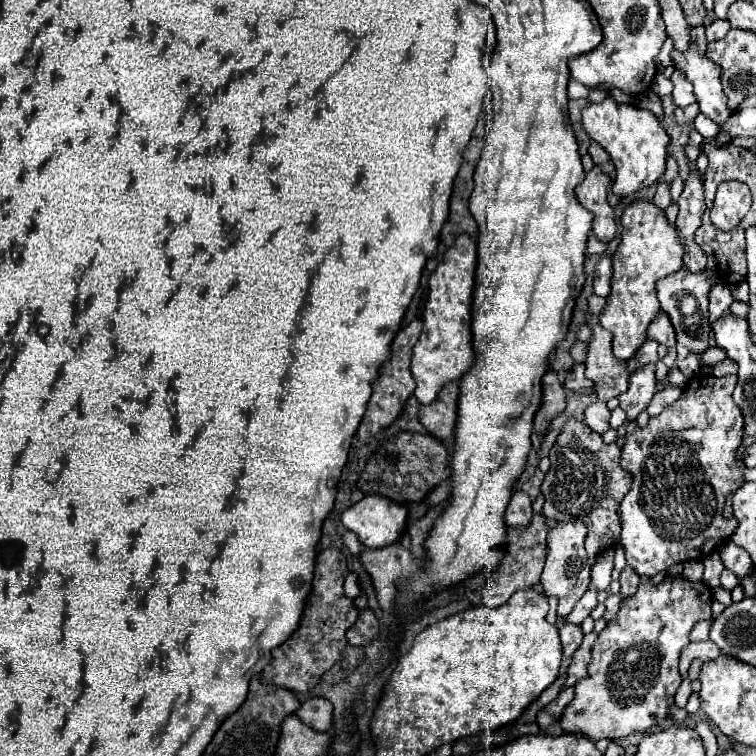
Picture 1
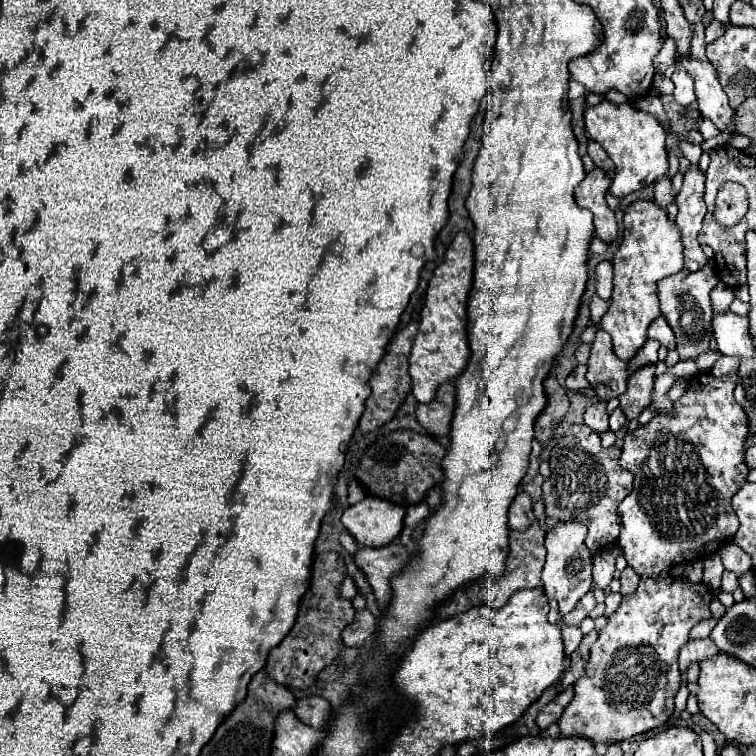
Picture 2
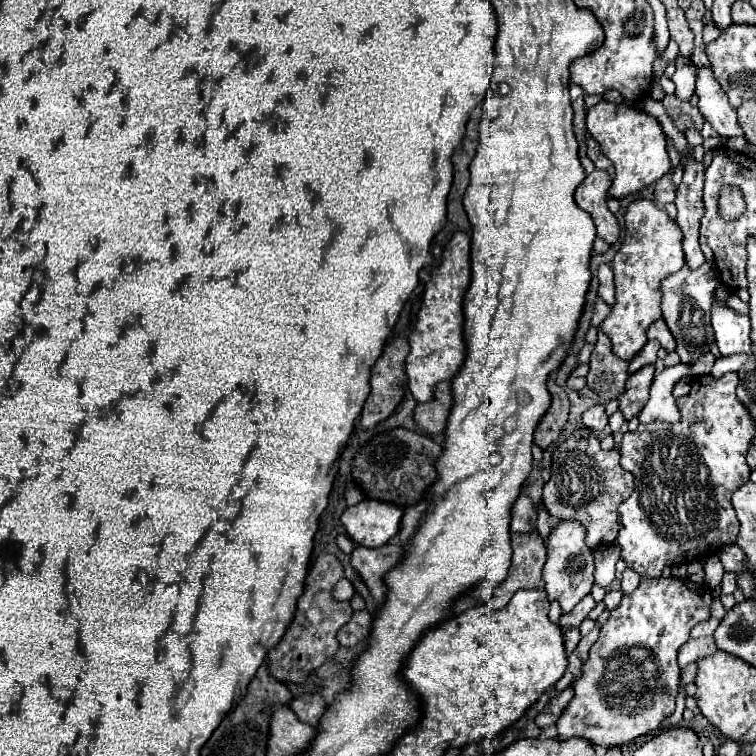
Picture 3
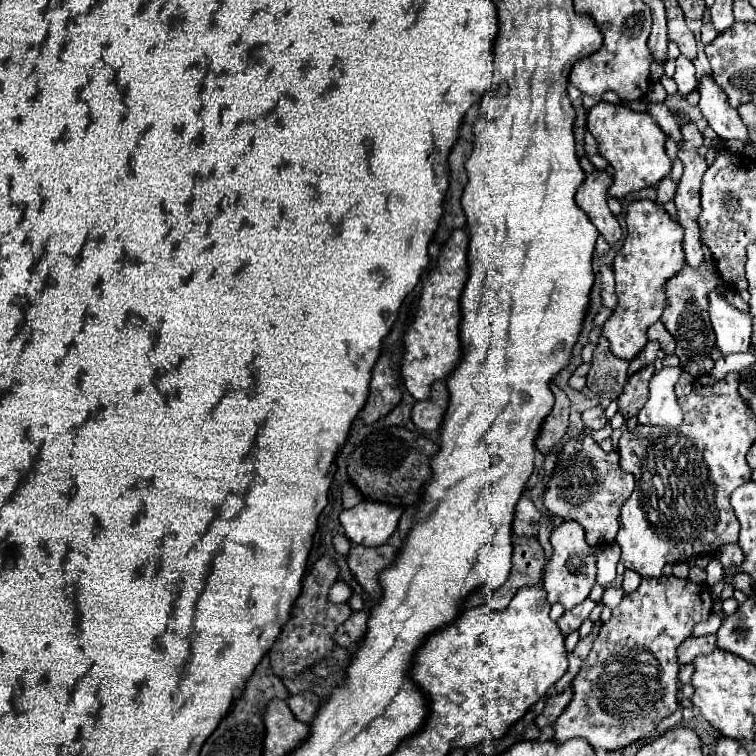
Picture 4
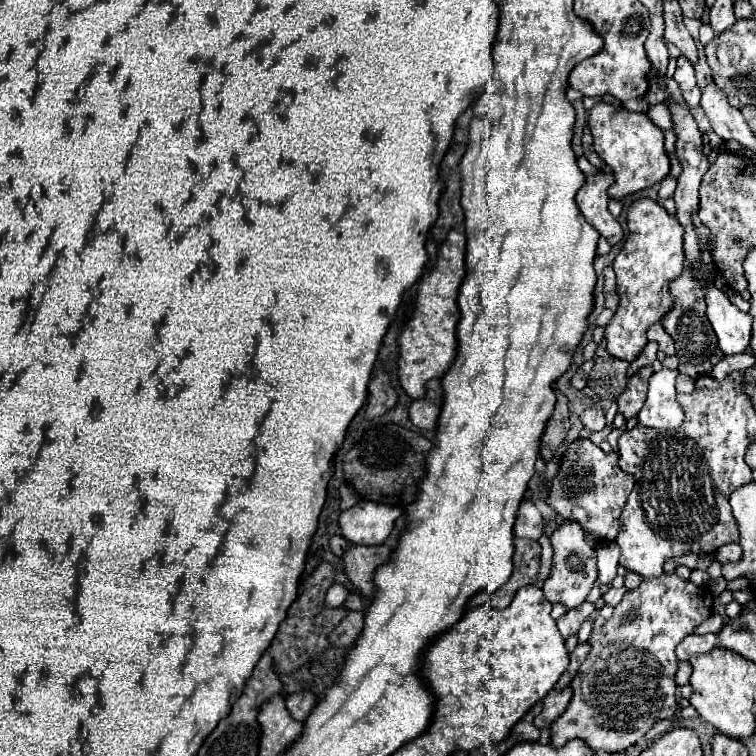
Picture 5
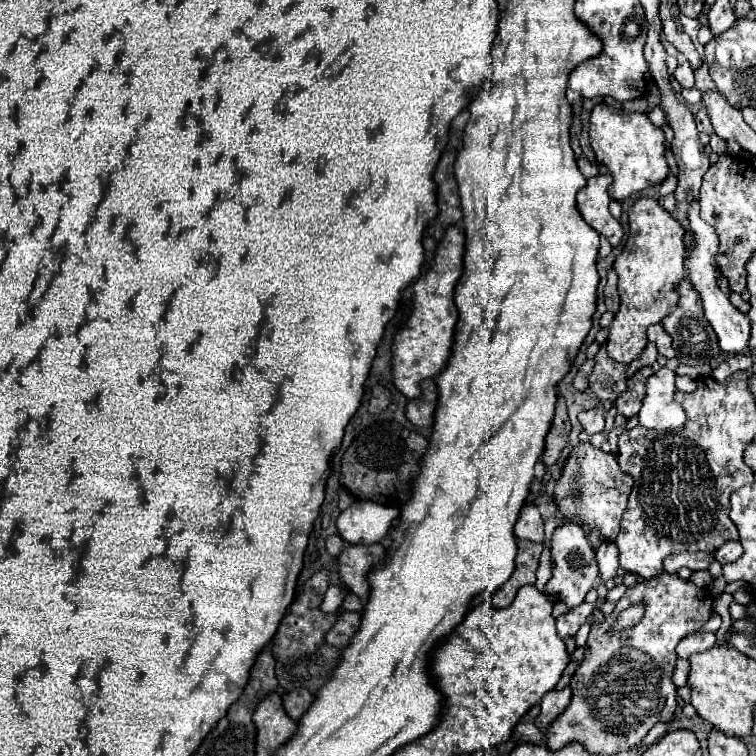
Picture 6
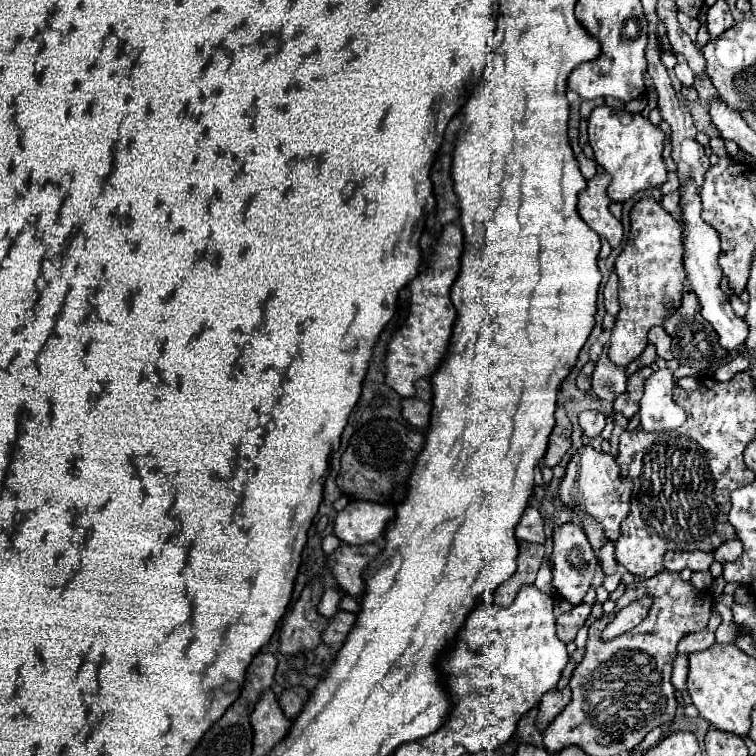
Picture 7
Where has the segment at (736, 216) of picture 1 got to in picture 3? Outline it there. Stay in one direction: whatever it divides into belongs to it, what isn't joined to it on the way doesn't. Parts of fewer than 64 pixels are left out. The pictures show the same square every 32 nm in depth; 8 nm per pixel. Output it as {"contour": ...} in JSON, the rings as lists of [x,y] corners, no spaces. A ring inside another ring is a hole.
{"contour":[[[724,188],[720,194],[720,214],[724,220],[734,220],[740,212],[744,212],[744,200],[736,192],[736,188]]]}

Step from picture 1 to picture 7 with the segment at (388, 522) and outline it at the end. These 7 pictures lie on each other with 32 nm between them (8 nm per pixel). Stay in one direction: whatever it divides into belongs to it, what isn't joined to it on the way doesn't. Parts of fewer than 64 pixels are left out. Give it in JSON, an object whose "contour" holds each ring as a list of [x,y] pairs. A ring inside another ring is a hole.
{"contour":[[[350,500],[334,518],[334,536],[350,546],[374,542],[384,534],[392,516],[394,510],[390,506],[368,500]]]}

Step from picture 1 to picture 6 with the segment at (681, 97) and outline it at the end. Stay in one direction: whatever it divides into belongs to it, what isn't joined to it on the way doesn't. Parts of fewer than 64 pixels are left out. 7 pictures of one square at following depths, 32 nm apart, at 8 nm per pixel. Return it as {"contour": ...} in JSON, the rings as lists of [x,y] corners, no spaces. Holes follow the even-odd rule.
{"contour":[[[678,56],[678,66],[674,70],[674,76],[682,84],[682,88],[692,88],[694,86],[694,70],[690,68],[688,60],[684,60],[684,56]]]}

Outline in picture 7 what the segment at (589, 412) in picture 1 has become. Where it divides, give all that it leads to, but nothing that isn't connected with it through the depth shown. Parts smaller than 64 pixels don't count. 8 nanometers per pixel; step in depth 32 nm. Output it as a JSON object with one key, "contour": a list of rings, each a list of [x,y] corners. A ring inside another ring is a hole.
{"contour":[[[586,410],[586,412],[580,412],[578,416],[578,422],[580,422],[580,428],[586,436],[594,438],[594,436],[600,436],[602,430],[604,430],[604,424],[606,424],[606,418],[602,412],[596,412],[596,410]]]}

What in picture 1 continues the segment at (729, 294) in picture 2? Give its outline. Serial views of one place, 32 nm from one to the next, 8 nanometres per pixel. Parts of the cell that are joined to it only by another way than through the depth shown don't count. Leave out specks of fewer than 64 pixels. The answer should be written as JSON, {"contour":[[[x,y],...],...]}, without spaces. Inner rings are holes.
{"contour":[[[719,282],[709,293],[710,322],[717,320],[734,301],[728,286],[724,282]]]}

